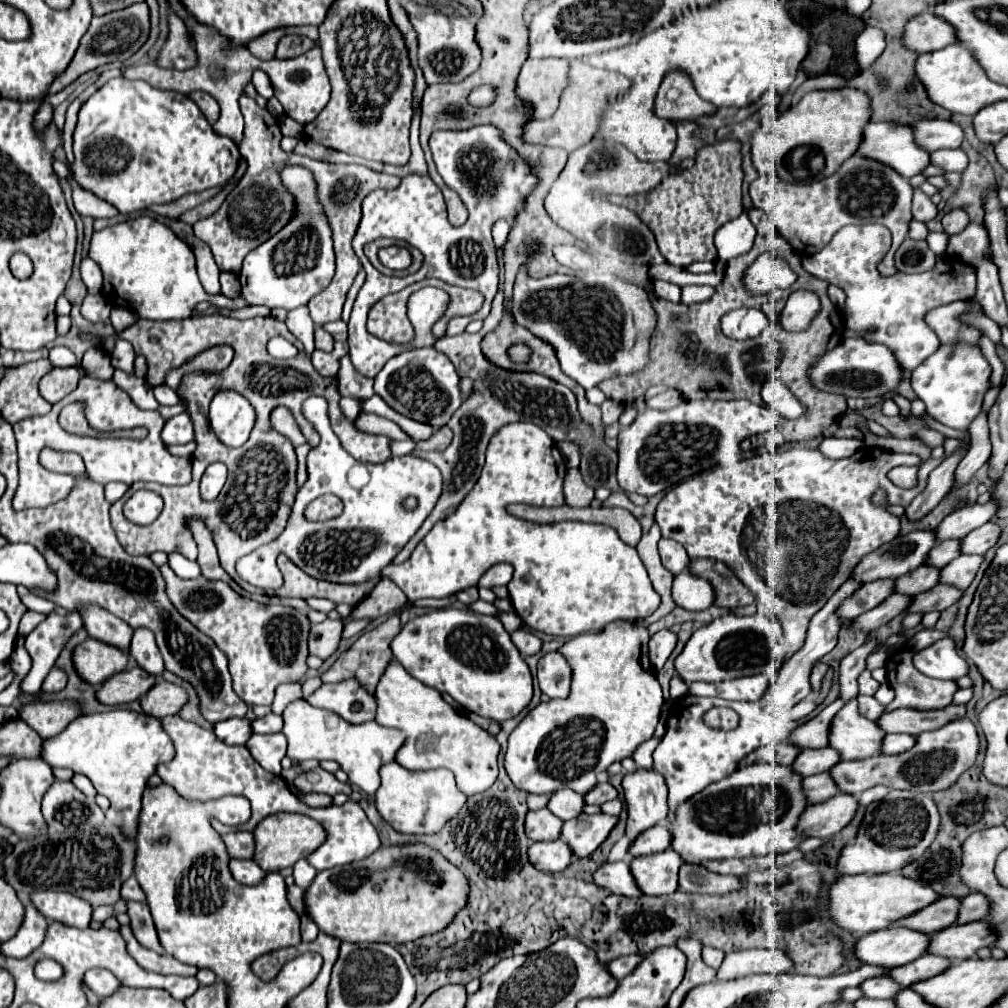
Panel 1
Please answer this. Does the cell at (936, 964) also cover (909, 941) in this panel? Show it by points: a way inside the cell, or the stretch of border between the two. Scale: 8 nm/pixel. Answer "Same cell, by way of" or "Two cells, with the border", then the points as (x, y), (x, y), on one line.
Two cells, with the border (891, 968), (901, 967), (902, 965), (913, 963), (916, 959), (918, 959), (918, 957), (922, 957), (922, 955), (925, 955), (927, 952), (929, 952)

